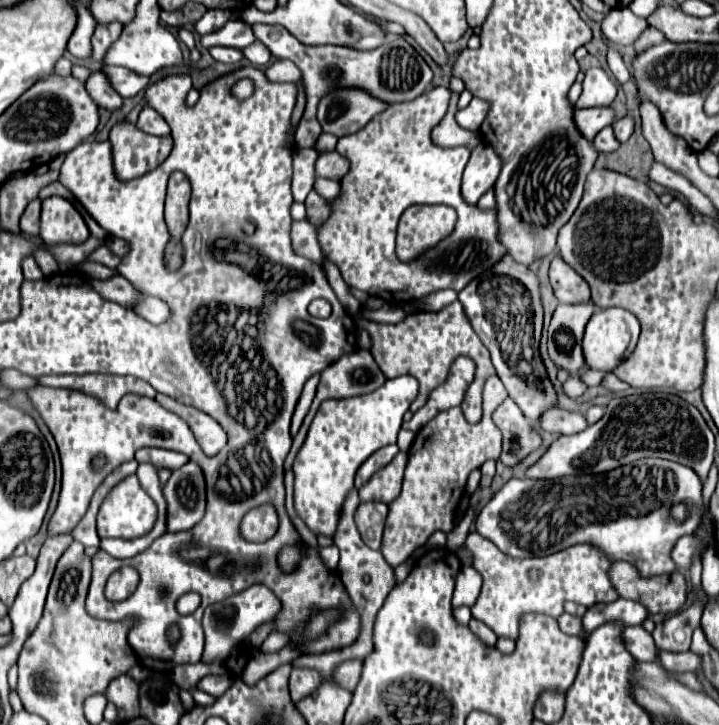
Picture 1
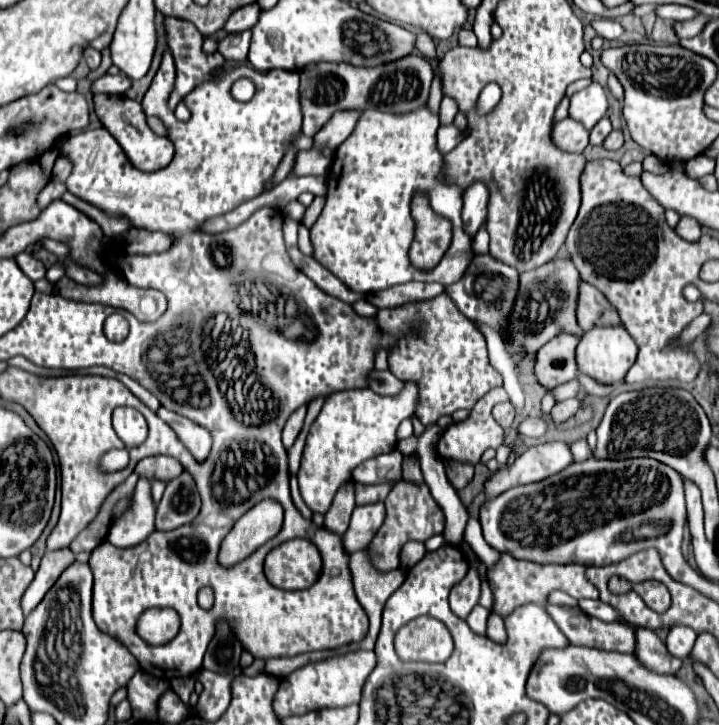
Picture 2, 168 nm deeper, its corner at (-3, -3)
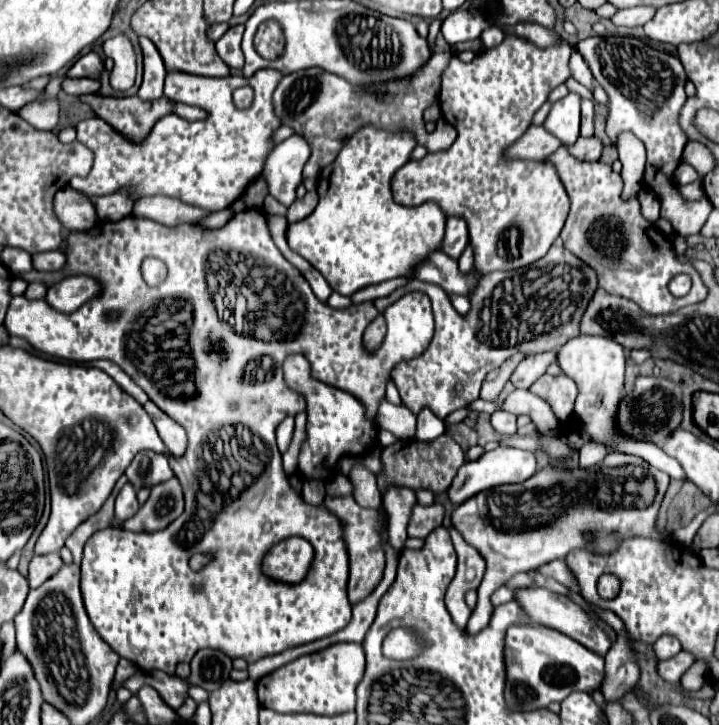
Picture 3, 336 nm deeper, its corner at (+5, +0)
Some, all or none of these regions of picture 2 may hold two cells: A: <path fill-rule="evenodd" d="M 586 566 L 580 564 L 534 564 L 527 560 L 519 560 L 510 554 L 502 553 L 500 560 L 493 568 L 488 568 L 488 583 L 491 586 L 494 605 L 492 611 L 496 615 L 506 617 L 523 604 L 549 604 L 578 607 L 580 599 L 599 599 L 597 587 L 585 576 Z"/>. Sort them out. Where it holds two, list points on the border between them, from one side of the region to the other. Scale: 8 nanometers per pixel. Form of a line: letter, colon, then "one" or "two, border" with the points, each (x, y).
A: two, border (578, 600), (563, 590), (554, 589), (546, 597), (548, 602)

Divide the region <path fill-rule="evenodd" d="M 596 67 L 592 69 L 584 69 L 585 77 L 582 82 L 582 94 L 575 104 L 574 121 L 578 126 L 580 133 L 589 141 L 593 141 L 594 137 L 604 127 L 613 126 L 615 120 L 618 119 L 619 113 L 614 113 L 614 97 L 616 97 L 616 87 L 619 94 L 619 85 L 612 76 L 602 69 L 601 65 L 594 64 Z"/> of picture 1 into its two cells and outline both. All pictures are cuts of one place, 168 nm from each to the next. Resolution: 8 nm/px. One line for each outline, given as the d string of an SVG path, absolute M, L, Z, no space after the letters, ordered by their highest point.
M594 64L592 69L584 69L585 77L582 82L582 94L576 101L575 108L590 108L614 105L616 87L619 94L619 85L612 76L602 69L601 65Z
M614 105L590 108L575 108L574 121L580 133L589 141L604 127L613 126L618 119L619 113L614 113Z

